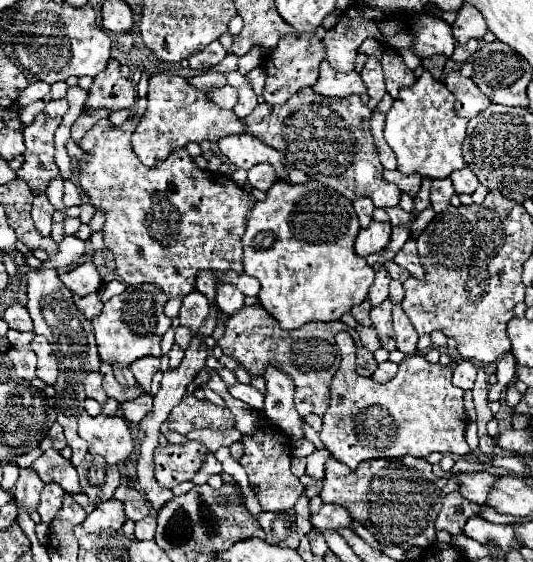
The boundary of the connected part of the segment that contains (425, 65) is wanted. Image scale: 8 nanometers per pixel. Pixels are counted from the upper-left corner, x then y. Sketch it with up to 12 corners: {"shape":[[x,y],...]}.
{"shape":[[444,56],[426,58],[414,70],[416,76],[422,72],[432,72],[436,80],[442,76],[446,64]]}

